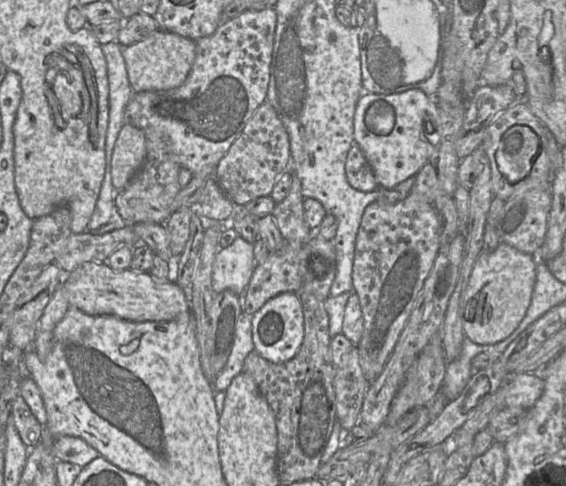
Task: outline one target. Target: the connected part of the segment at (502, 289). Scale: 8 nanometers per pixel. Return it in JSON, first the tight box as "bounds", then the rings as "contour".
{"bounds":[460,242,536,345],"contour":[[[502,242],[493,252],[482,251],[474,264],[460,304],[465,335],[480,345],[495,344],[507,338],[526,314],[535,281],[536,261],[533,255]]]}

